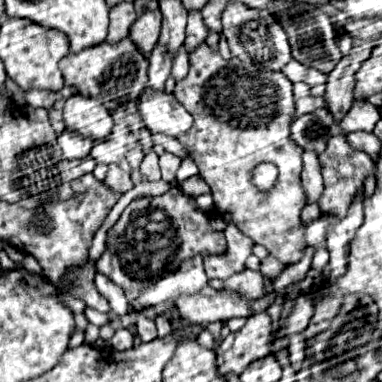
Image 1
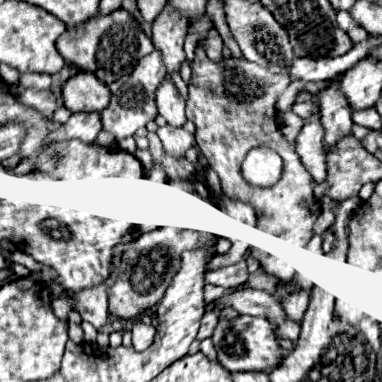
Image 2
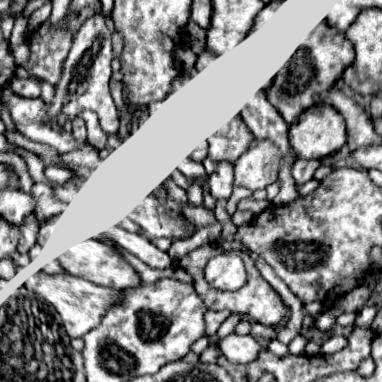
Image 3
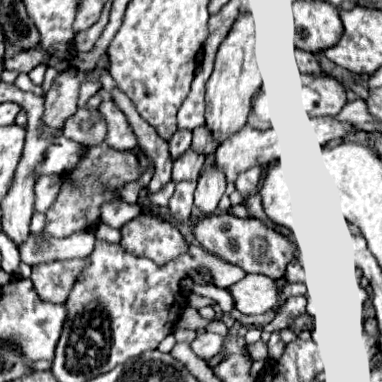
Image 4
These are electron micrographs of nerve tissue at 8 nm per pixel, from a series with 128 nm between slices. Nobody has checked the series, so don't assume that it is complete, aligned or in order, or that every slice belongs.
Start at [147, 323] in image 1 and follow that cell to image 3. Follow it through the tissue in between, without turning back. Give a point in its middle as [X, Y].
[238, 349]

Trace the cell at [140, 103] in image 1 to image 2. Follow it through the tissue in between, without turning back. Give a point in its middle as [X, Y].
[169, 101]

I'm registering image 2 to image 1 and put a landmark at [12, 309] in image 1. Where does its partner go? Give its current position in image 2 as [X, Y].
[19, 308]

